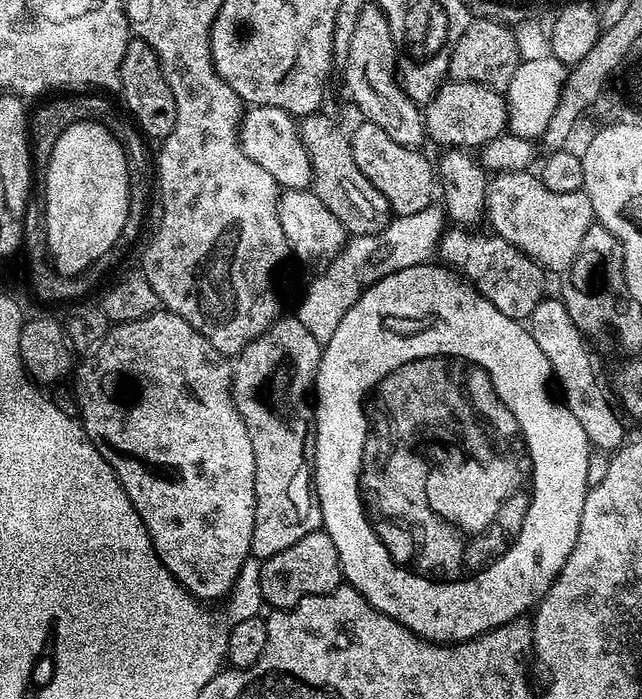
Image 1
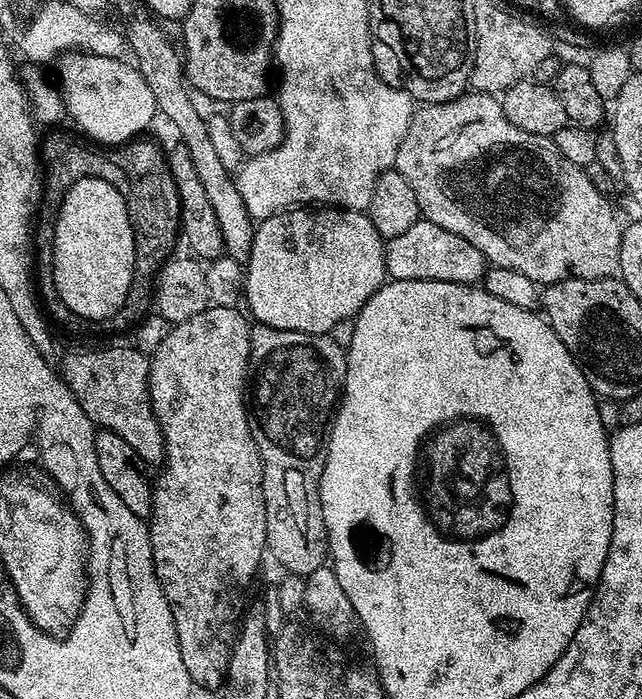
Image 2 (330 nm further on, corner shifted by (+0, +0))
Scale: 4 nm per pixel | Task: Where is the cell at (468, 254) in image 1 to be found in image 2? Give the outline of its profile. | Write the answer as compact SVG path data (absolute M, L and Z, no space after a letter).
M423 218L410 226L406 234L398 234L387 241L384 261L388 267L387 275L392 280L433 280L476 286L483 281L486 271L486 261L478 246Z

